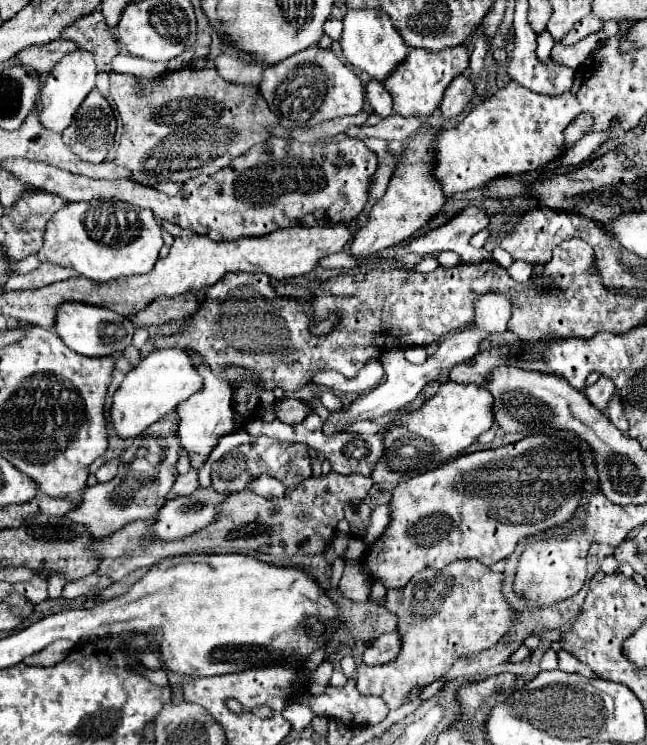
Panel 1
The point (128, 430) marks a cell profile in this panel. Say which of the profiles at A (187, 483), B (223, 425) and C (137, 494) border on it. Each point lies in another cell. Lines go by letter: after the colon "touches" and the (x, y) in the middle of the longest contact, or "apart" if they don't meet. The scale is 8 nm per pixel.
A: apart
B: touches (198, 374)
C: touches (165, 416)

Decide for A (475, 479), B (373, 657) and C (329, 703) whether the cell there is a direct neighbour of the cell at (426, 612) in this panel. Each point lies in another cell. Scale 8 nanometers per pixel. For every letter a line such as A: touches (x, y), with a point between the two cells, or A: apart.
A: touches (441, 568)
B: touches (391, 660)
C: touches (370, 695)

